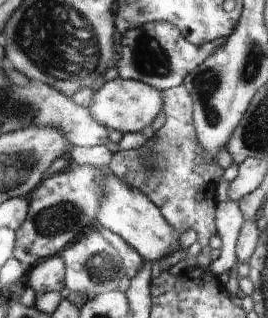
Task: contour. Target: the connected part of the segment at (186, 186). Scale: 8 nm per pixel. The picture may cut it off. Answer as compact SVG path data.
M185 86L165 90L162 94L165 95L163 127L141 148L113 153L108 168L122 182L146 195L177 231L186 232L193 228L197 243L205 248L210 238L218 235L214 222L217 204L214 196L215 183L223 178L223 169L217 162L206 160L194 126L194 103Z

